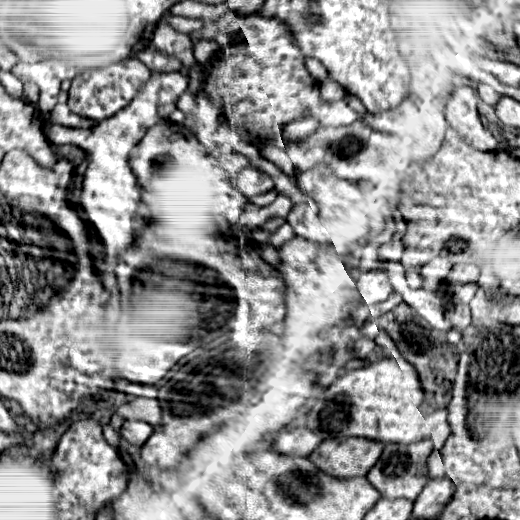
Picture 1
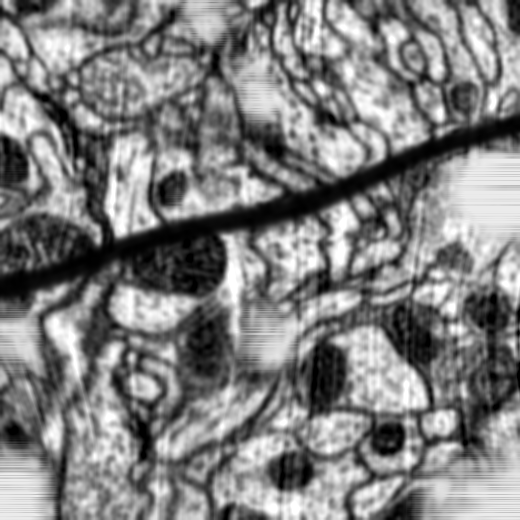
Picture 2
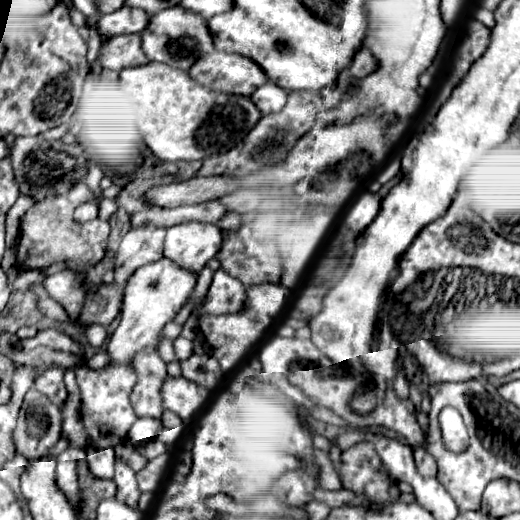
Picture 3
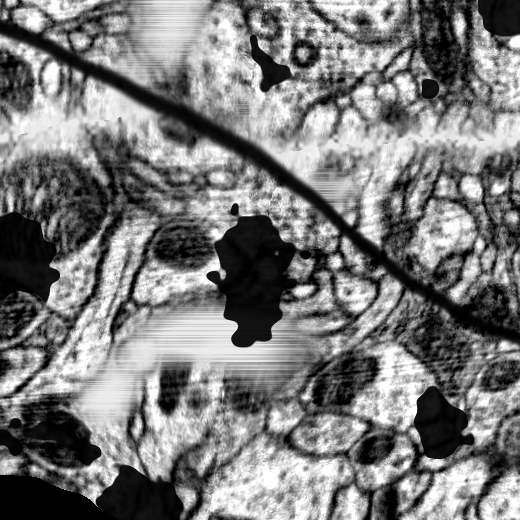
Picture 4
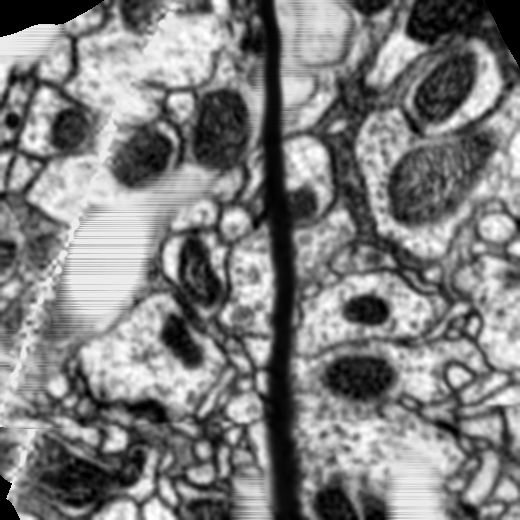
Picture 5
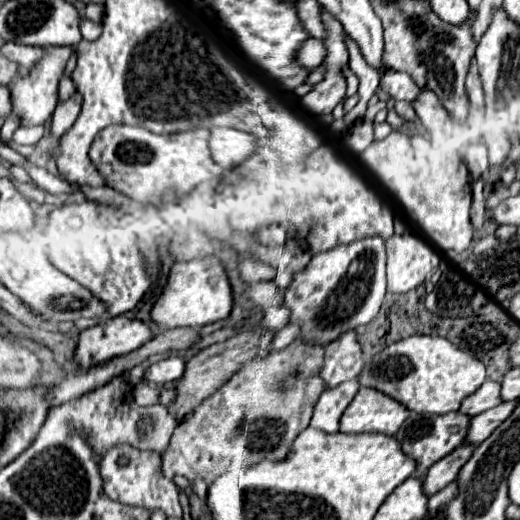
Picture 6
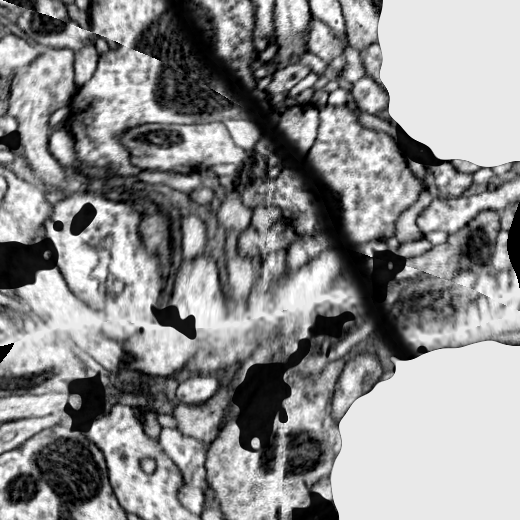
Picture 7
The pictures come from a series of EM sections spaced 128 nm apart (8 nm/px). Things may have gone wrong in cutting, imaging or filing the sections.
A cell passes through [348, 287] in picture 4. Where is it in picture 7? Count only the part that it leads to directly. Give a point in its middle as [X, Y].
[357, 382]

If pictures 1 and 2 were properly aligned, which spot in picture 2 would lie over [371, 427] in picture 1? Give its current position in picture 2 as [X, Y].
[354, 401]

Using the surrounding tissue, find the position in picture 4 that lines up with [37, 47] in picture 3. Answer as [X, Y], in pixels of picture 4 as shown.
[505, 435]

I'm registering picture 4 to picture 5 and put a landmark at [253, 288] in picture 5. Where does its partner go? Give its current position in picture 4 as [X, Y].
[320, 228]

